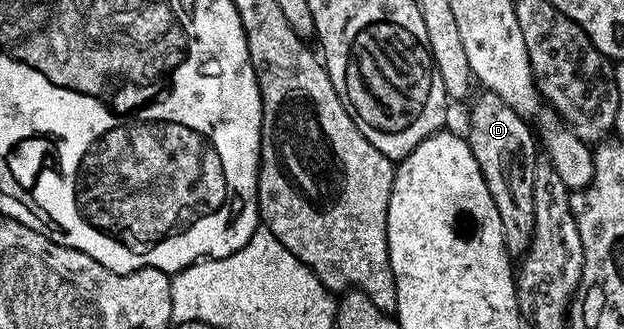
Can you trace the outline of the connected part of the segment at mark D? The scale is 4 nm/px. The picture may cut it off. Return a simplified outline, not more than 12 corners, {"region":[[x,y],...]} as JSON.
{"region":[[497,94],[470,101],[465,139],[508,256],[535,228],[537,136]]}

